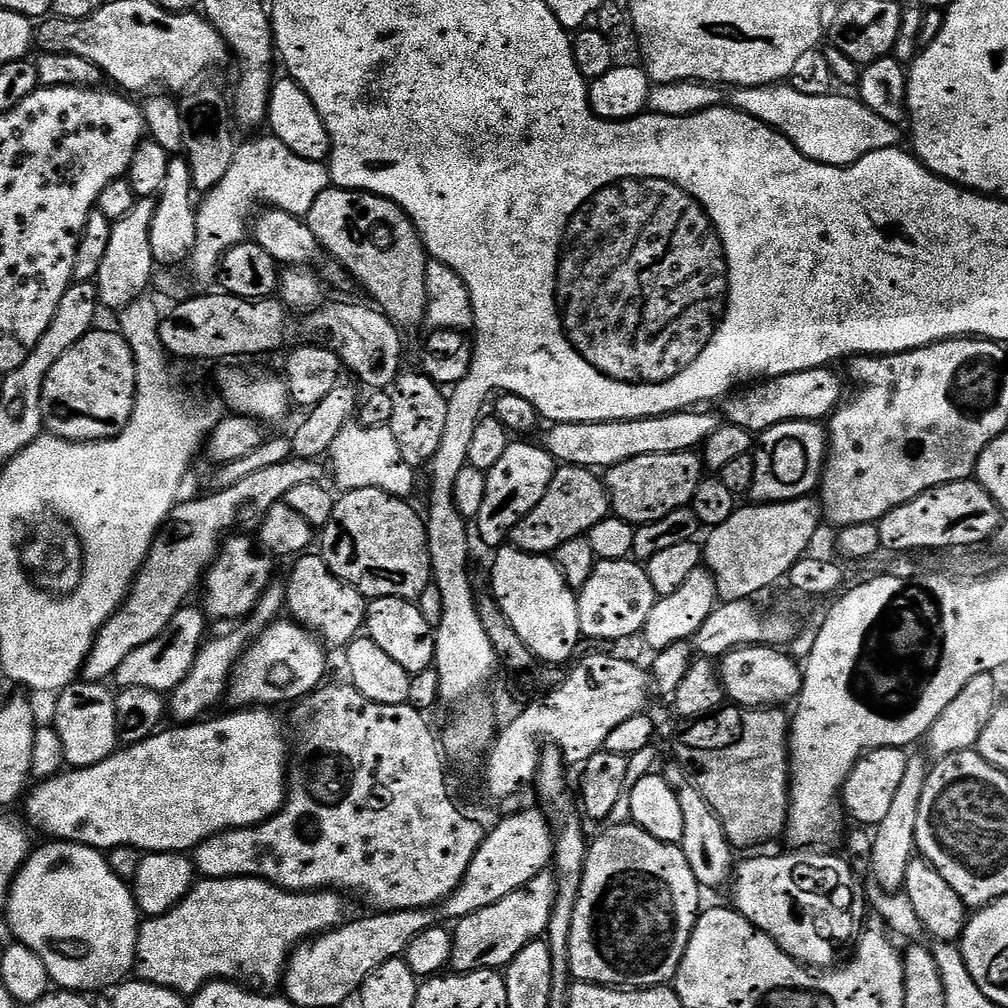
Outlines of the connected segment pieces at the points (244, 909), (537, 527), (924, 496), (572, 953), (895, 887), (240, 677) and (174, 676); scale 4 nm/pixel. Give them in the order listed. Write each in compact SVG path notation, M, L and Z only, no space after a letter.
M253 876L197 879L192 889L166 914L141 923L136 943L135 975L181 994L195 994L205 984L220 981L235 982L257 994L271 993L281 987L288 957L294 949L345 923L344 900L345 897L335 890L288 892L277 884Z
M566 464L557 467L546 494L542 494L542 502L538 502L538 506L534 506L534 510L530 510L530 514L526 514L518 526L514 526L510 544L523 552L552 554L558 546L562 546L562 542L587 536L591 528L598 526L598 522L609 515L608 490L604 487L603 479L595 471Z
M975 479L959 480L943 484L937 488L926 490L918 494L910 502L890 510L878 521L880 529L880 546L886 553L888 552L916 552L919 548L964 548L967 544L980 544L991 541L992 535L1000 528L1002 513L1000 507L990 498L988 491L977 484Z
M625 822L613 823L595 841L588 845L588 857L584 860L584 874L580 877L580 893L574 906L574 922L570 926L570 942L568 943L568 971L577 981L586 984L600 984L604 988L619 988L621 990L639 990L641 988L658 988L675 981L676 971L682 962L682 954L690 942L690 934L696 925L696 918L702 911L700 895L702 889L694 878L694 870L690 870L690 862L686 862L680 844L667 844L642 830L638 825Z
M915 754L909 755L906 762L906 774L902 777L902 783L898 785L890 811L887 812L886 818L882 818L880 824L875 825L874 835L871 837L870 876L871 879L876 879L873 881L885 892L899 892L903 889L906 866L910 866L914 858L916 852L914 826L918 822L918 802L922 802L922 790L926 790L929 767L929 761L926 762Z
M291 618L277 619L245 648L228 686L227 703L232 703L233 709L243 710L249 706L276 706L272 704L288 704L291 700L303 701L325 683L324 671L328 668L328 660L324 657L324 652L326 653L325 645L308 629Z
M192 607L180 608L178 614L170 618L170 626L166 626L166 630L158 634L158 638L126 654L122 666L118 666L114 677L117 689L141 688L142 690L154 690L161 694L171 694L188 677L194 666L194 658L206 640L206 635L204 636L205 613L199 607L196 607L197 609Z

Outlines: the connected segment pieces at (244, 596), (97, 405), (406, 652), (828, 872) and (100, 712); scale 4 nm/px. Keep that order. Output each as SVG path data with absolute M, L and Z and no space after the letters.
M236 534L225 539L220 551L216 554L216 559L204 574L202 581L204 604L202 603L202 608L209 621L243 621L255 608L261 594L268 589L268 585L273 579L271 564L273 561L263 551L258 550L253 541L252 545L248 540L251 539L244 534Z
M93 330L87 332L77 344L70 346L70 350L66 350L66 354L62 354L62 358L58 358L58 362L54 362L54 370L50 370L50 374L46 374L46 382L42 386L42 422L44 423L44 432L47 433L47 435L57 436L63 440L72 440L75 444L93 444L95 440L112 440L130 422L132 411L134 410L134 402L136 401L134 354L130 350L126 338L122 338L119 331L100 331L101 330Z
M378 596L369 599L364 614L364 628L366 635L378 642L379 648L402 670L406 670L409 676L413 677L422 670L433 667L436 662L436 633L434 626L422 618L422 610L419 603L393 596Z
M824 850L792 851L796 852L739 861L734 868L734 908L799 964L828 970L837 963L836 948L851 945L857 935L852 917L856 896L844 889L844 884L854 880L852 865L845 857L827 856Z
M73 682L59 693L54 727L62 738L64 763L73 769L89 768L117 751L116 701L100 682Z

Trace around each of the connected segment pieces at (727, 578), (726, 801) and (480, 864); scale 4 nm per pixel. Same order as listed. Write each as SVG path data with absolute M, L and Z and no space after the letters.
M815 499L791 500L781 504L754 504L748 508L737 507L736 513L722 526L711 529L707 533L708 541L702 544L702 560L712 577L716 580L716 594L721 601L750 600L759 597L759 592L767 590L771 584L776 584L787 577L789 570L809 551L812 539L822 524L822 508Z
M724 706L719 712L713 712L711 716L705 716L703 720L693 720L687 725L686 729L676 740L674 744L675 761L684 767L685 771L691 773L691 777L696 781L698 790L702 798L714 810L718 822L722 822L722 830L726 838L732 843L733 849L756 848L759 844L768 844L771 840L776 840L779 836L785 835L788 826L788 806L790 803L790 777L788 774L788 730L790 727L790 716L785 709L780 706L746 708L739 706Z
M516 812L506 817L493 832L491 829L485 835L458 890L454 890L454 894L444 900L442 911L445 918L455 922L486 906L494 906L494 902L502 902L506 894L514 894L514 890L525 888L530 878L545 871L553 860L554 828L545 813L543 816L540 812Z

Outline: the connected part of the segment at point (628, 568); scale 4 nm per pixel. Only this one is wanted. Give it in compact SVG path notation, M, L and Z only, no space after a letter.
M635 559L597 560L596 569L590 574L586 586L578 589L578 622L580 635L592 640L624 640L627 636L643 633L646 618L650 618L650 610L654 610L658 597L654 586L650 586L648 569Z

